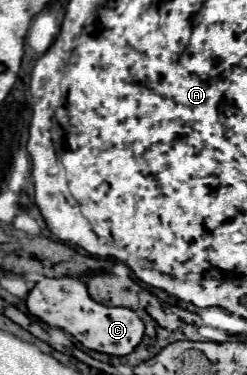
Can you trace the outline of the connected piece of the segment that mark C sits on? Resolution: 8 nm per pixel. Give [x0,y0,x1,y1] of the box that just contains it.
[28,277,144,355]

